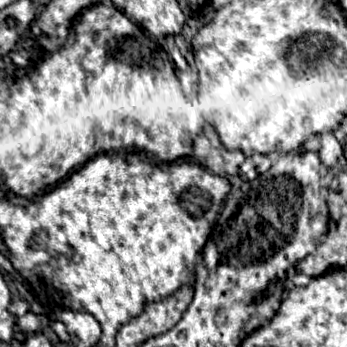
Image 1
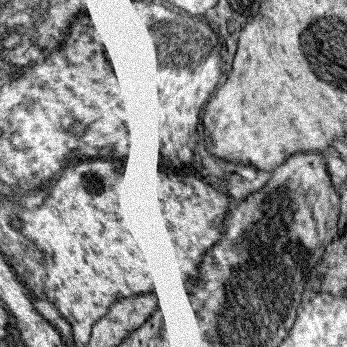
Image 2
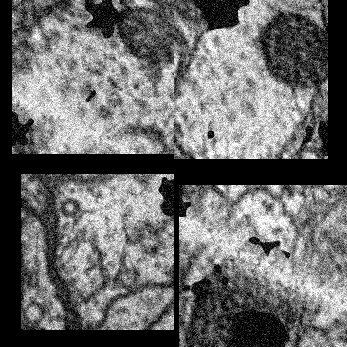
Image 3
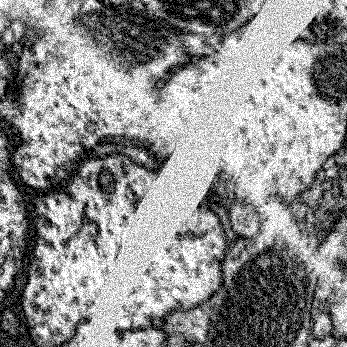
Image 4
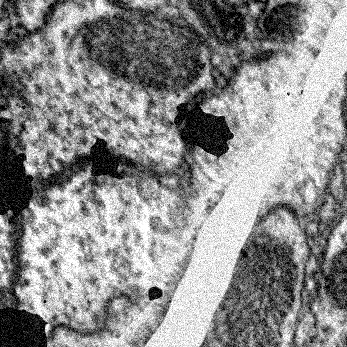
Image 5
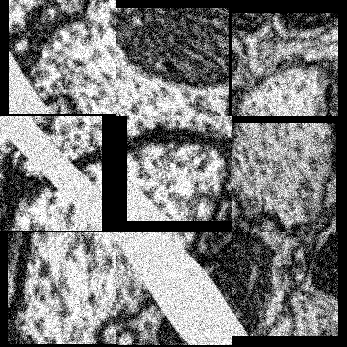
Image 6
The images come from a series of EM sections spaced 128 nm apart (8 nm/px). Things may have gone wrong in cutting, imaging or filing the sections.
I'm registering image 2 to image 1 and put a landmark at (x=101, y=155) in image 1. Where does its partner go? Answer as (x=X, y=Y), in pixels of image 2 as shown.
(x=74, y=162)

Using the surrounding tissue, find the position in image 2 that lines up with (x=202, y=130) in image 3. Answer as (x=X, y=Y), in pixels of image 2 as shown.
(x=242, y=140)

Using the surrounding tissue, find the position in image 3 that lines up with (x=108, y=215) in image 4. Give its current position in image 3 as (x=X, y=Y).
(x=143, y=199)

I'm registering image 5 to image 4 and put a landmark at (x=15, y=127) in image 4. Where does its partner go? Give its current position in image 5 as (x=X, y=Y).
(x=6, y=128)

